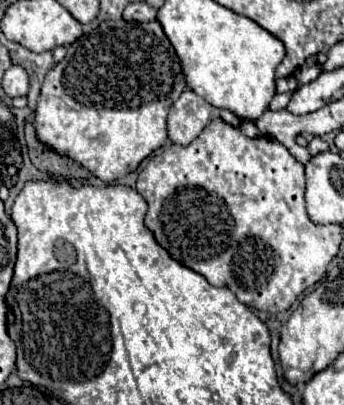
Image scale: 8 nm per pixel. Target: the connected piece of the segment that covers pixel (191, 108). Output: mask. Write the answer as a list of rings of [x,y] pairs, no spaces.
[[[185,89],[169,109],[167,117],[169,139],[177,145],[189,145],[201,133],[201,129],[207,126],[211,118],[215,117],[221,117],[233,126],[238,126],[241,121],[231,111],[213,108],[203,97],[199,97],[191,89]]]

